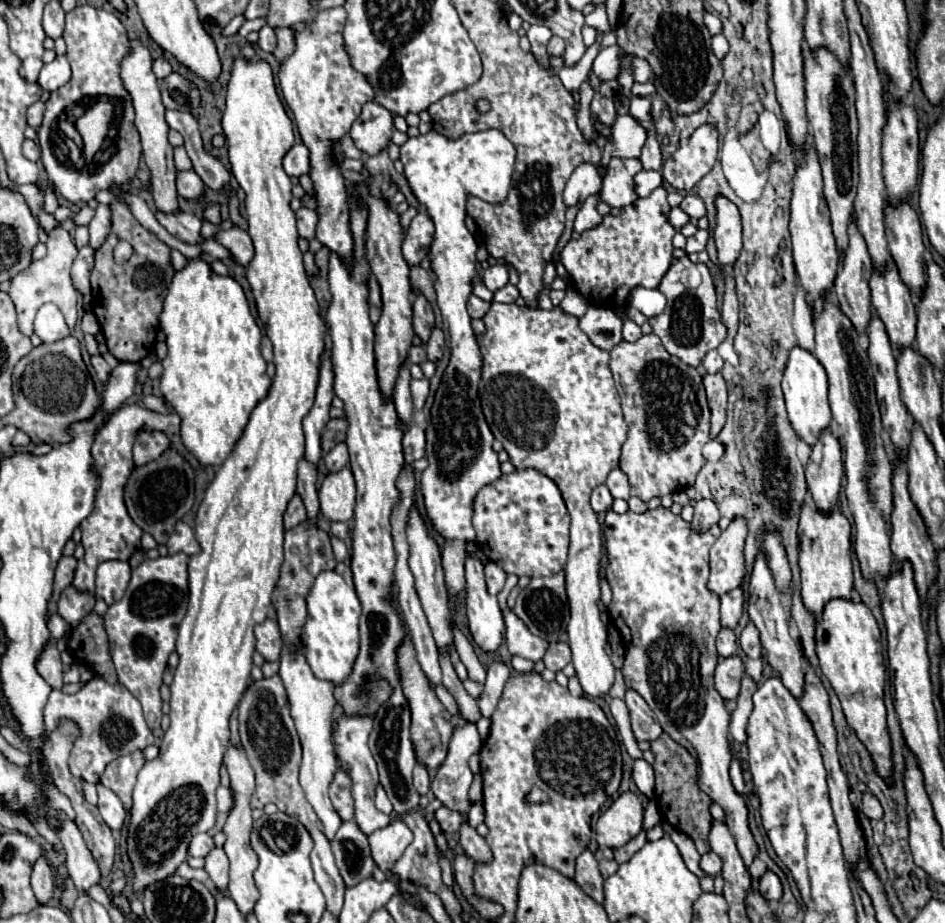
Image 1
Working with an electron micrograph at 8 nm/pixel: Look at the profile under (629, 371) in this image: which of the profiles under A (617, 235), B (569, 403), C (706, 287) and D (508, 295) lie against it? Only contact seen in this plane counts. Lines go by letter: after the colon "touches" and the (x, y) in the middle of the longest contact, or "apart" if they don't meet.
A: apart
B: touches (620, 406)
C: touches (672, 354)
D: apart

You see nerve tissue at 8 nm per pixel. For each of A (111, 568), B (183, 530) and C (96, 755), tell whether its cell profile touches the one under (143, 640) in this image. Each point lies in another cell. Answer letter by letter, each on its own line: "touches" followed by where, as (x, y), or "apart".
A: touches (124, 591)
B: touches (179, 552)
C: touches (140, 706)

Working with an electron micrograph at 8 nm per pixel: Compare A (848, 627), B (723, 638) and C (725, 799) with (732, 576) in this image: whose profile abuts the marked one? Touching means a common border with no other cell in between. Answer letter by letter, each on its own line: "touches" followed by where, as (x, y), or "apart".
A: apart
B: apart
C: touches (709, 567)

